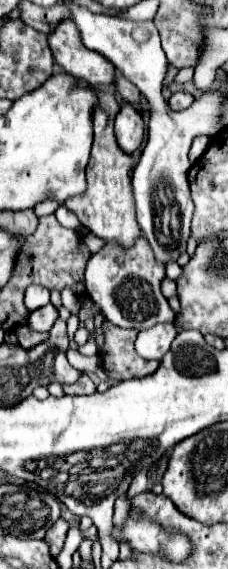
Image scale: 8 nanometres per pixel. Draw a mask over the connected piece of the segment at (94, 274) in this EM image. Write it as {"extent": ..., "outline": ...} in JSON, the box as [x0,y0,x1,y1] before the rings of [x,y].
{"extent":[84,237,174,329],"outline":[[[144,237],[136,241],[132,249],[120,249],[118,245],[104,245],[96,255],[88,259],[84,283],[86,293],[104,313],[106,321],[124,329],[150,329],[158,323],[172,323],[174,311],[160,291],[164,279],[164,265],[156,263],[152,249]]]}

